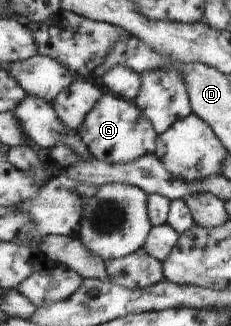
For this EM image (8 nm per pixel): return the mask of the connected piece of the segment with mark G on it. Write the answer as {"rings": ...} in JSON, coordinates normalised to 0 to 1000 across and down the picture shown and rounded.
{"rings":[[[450,288],[442,301],[424,301],[424,313],[372,350],[338,411],[403,485],[485,503],[602,494],[632,472],[671,472],[684,457],[684,429],[654,368],[580,319],[563,319],[554,304],[537,307],[485,288]]]}

